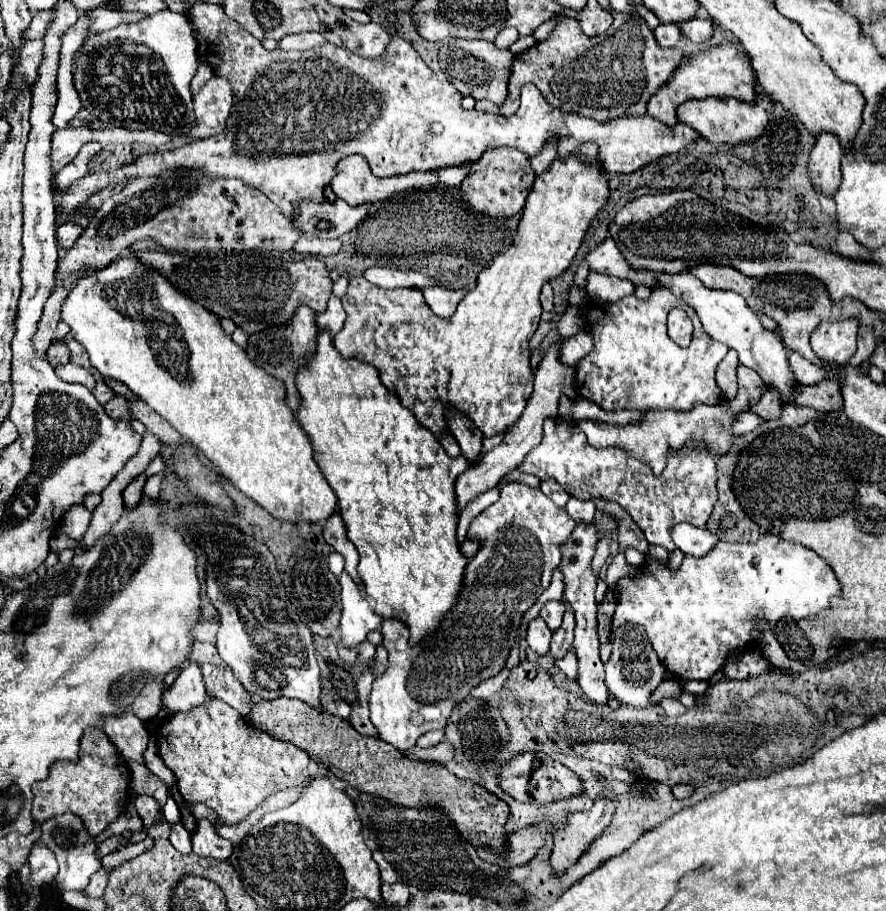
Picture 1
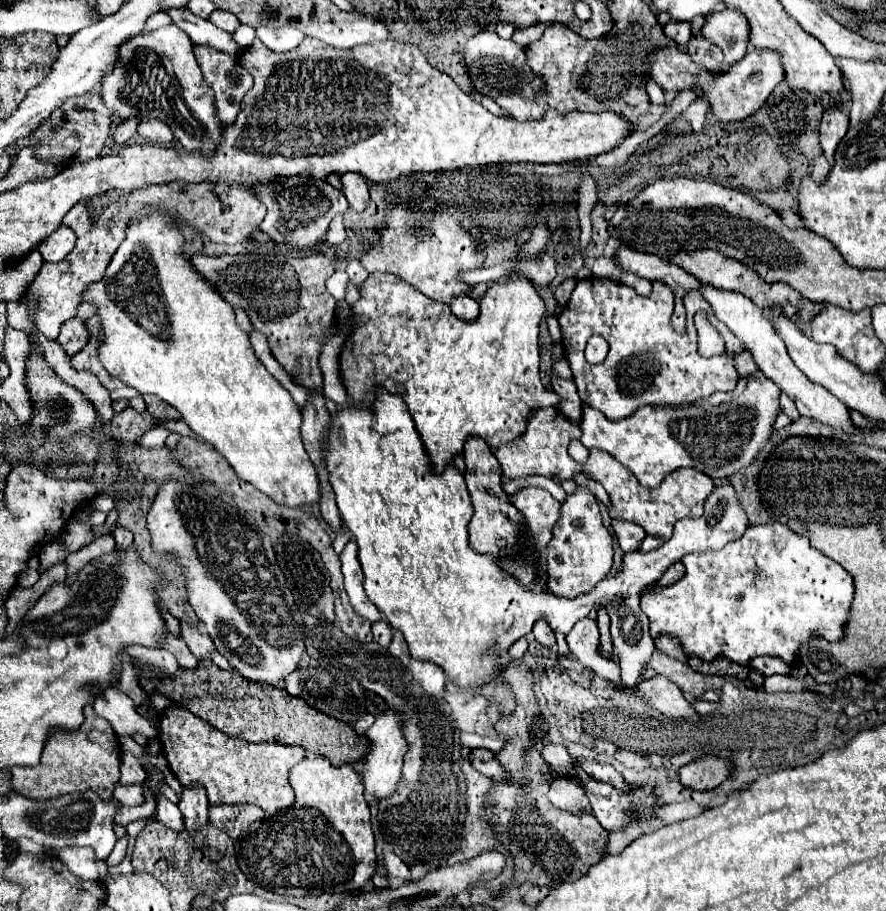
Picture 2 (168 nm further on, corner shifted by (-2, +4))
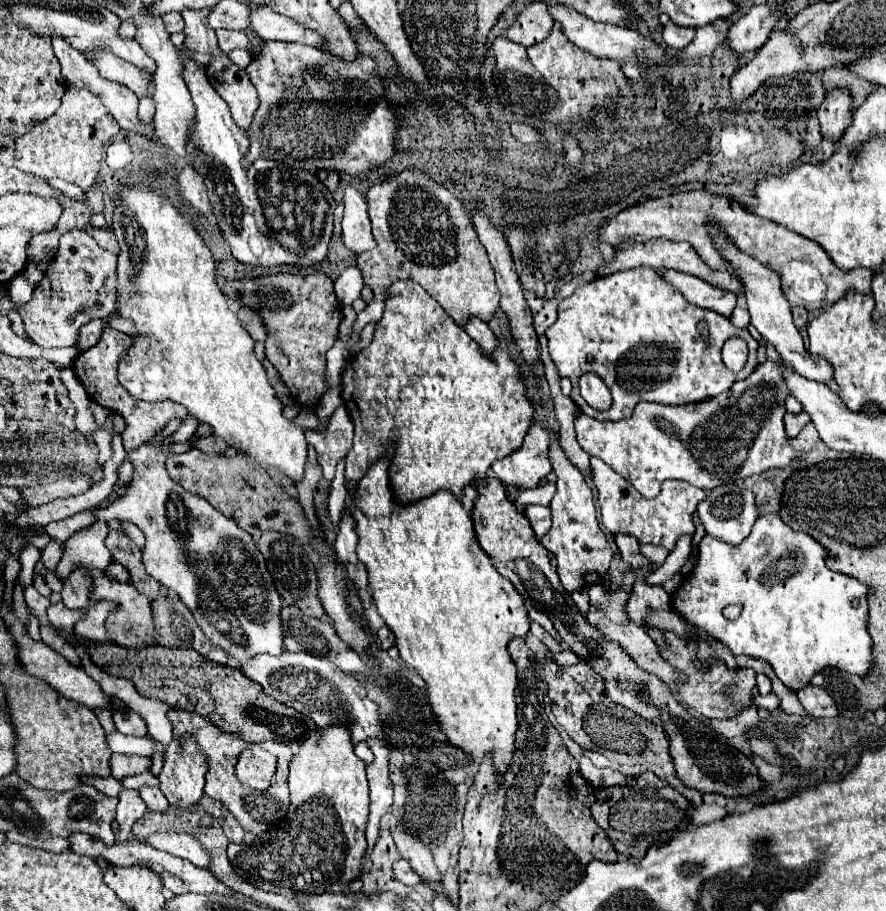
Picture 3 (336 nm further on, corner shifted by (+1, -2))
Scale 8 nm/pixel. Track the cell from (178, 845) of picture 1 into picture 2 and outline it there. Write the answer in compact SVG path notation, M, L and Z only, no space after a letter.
M162 795L158 797L158 805L156 805L154 817L156 817L160 823L172 827L174 831L182 831L182 829L184 829L184 819L182 819L182 813L180 813L178 805L174 805L172 801L168 801L168 799L162 797Z

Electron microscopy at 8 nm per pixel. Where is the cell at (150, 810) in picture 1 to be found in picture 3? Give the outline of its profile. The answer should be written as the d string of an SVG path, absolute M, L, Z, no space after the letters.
M89 777L89 779L83 779L87 785L93 785L97 791L105 793L107 797L119 797L119 793L123 791L123 783L113 779L113 777Z

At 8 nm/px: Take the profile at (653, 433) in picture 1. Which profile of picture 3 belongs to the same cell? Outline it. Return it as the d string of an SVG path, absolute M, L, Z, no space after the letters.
M767 359L747 379L733 383L733 387L719 397L679 407L641 401L637 403L633 415L621 421L597 421L581 413L575 419L575 433L583 451L603 459L609 467L623 475L645 499L653 499L659 493L661 483L667 479L681 479L695 487L701 487L703 491L711 491L717 485L735 483L737 479L747 479L773 467L785 467L793 457L797 457L783 427L787 395L789 391L785 387L785 381L781 379L781 371L777 371L777 363L769 363Z

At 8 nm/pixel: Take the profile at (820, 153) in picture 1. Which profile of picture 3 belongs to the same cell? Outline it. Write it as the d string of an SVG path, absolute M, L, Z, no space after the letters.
M843 89L829 91L817 111L817 117L821 123L821 135L837 143L851 123L851 95Z

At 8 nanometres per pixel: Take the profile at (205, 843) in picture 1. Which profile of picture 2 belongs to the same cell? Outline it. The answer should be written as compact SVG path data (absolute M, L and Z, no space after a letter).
M202 785L182 787L178 799L178 807L188 831L196 831L208 823L208 797Z

